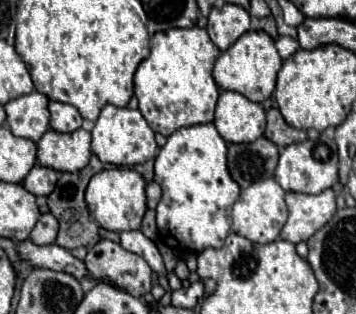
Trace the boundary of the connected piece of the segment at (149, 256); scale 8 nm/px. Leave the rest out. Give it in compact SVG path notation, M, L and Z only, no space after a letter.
M123 231L121 233L121 247L125 247L131 253L141 255L155 273L167 275L167 269L163 265L163 259L161 259L155 243L151 239L147 239L141 231Z

